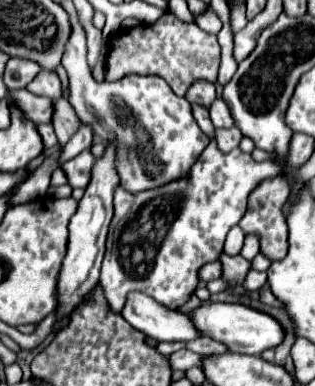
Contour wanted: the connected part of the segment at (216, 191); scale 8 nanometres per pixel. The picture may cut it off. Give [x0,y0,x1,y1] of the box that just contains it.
[99,105,283,313]

